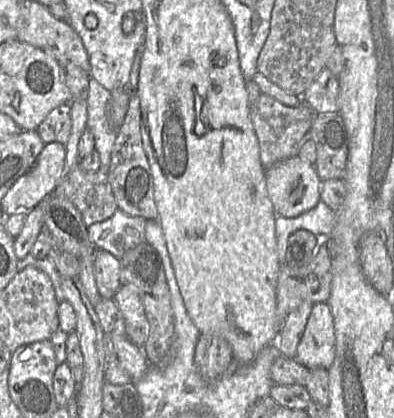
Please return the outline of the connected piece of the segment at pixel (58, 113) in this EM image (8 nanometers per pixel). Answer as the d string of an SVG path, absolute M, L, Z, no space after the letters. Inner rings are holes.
M69 103L53 109L38 126L37 132L46 143L59 142L66 145L71 133L71 107Z

